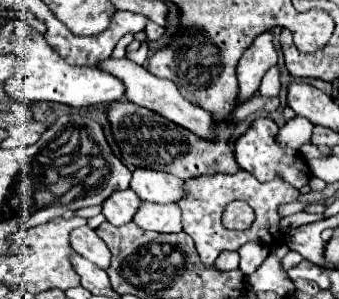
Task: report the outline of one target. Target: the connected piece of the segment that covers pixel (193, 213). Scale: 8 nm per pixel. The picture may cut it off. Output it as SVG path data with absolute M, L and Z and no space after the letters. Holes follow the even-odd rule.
M239 169L233 175L217 173L217 175L199 175L199 179L187 179L185 181L185 199L181 199L181 203L177 203L177 205L183 213L183 217L181 217L183 231L187 235L191 235L191 239L195 239L195 247L199 251L201 263L213 265L213 261L217 259L217 255L221 251L225 251L225 249L237 251L241 245L245 245L249 241L259 241L259 243L265 243L267 247L287 243L287 235L279 229L279 223L281 223L279 205L293 203L297 199L299 199L299 191L295 187L291 187L289 183L285 183L283 179L261 183L251 173ZM237 199L249 203L257 215L253 225L245 231L233 231L233 229L223 227L223 223L221 223L223 209L227 207L227 203L233 203Z

